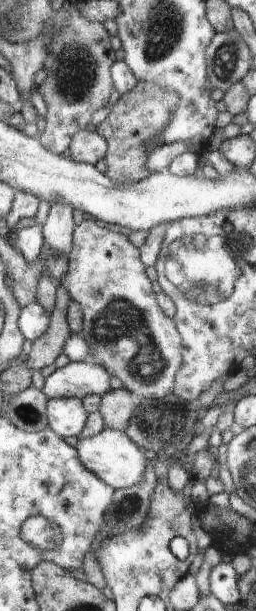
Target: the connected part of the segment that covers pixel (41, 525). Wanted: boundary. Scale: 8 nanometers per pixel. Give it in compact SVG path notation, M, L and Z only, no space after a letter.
M43 515L30 517L24 523L21 535L40 551L54 550L63 540L62 530Z

